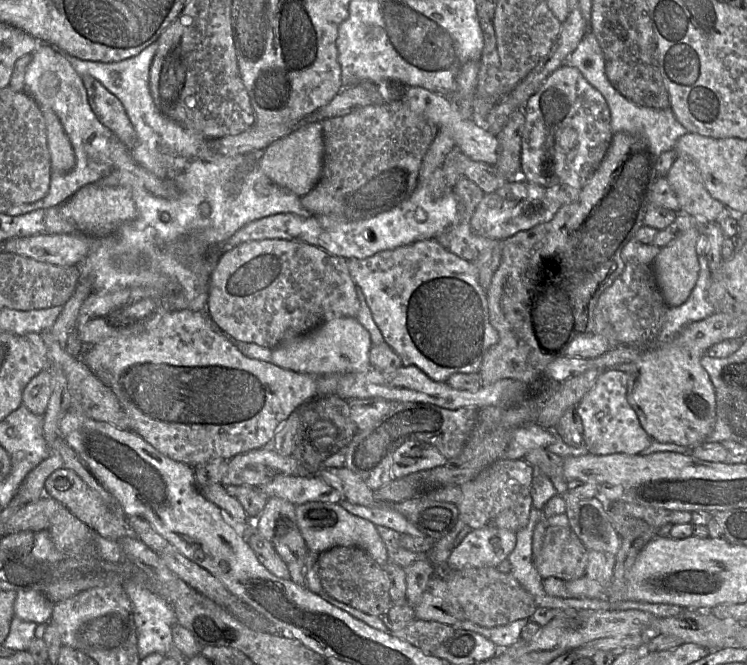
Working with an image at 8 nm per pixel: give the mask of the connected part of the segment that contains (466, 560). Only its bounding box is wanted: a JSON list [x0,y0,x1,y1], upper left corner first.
[447,528,516,570]

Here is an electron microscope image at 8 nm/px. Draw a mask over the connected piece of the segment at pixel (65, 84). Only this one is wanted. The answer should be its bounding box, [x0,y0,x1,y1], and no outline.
[7,42,115,216]

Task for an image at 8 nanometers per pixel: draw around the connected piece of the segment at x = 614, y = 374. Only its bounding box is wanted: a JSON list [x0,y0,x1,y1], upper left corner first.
[577,368,653,455]

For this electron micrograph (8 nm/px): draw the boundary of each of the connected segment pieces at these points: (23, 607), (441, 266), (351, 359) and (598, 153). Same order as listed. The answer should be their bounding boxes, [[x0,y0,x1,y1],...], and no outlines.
[[14,591,54,622],[347,240,498,382],[272,317,372,375],[520,63,613,190]]

